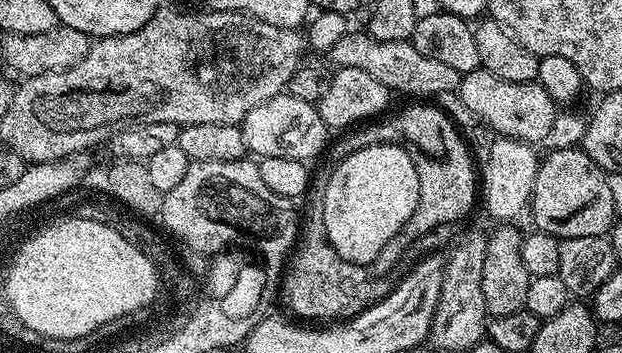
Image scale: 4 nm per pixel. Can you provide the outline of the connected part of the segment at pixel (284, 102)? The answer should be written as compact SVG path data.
M282 93L263 101L263 105L255 105L247 117L239 125L243 133L245 150L258 160L267 157L291 157L312 161L317 154L326 150L331 139L331 129L319 117L316 106L307 101L299 101L299 97Z

